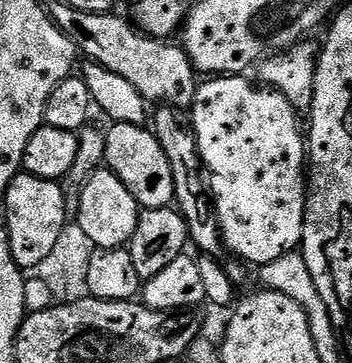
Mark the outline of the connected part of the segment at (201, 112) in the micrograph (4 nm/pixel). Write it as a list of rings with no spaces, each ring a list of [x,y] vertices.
[[[246,75],[207,78],[195,89],[189,120],[199,141],[199,153],[209,177],[211,195],[219,215],[223,243],[228,253],[254,266],[273,262],[281,254],[296,251],[303,243],[303,223],[307,209],[305,179],[305,128],[299,125],[300,113],[276,92],[258,83],[250,84]]]

